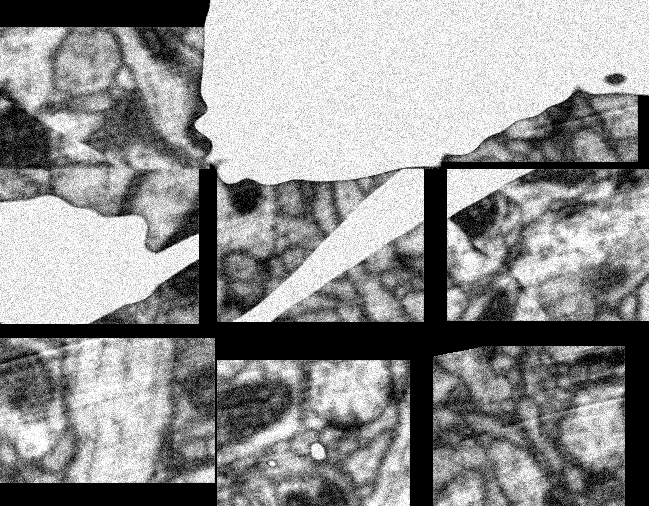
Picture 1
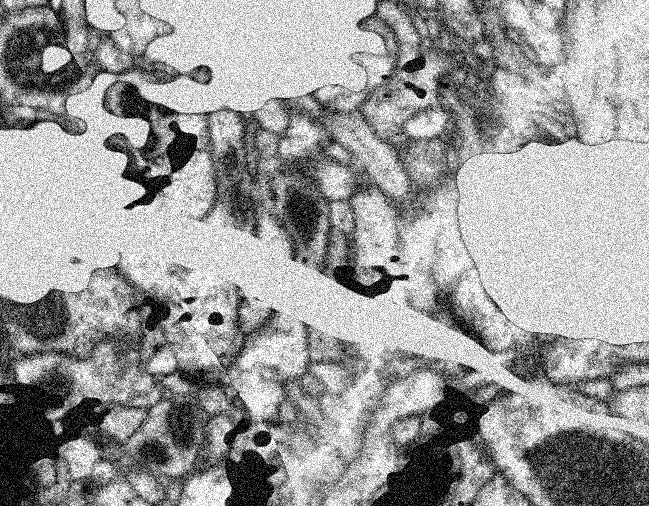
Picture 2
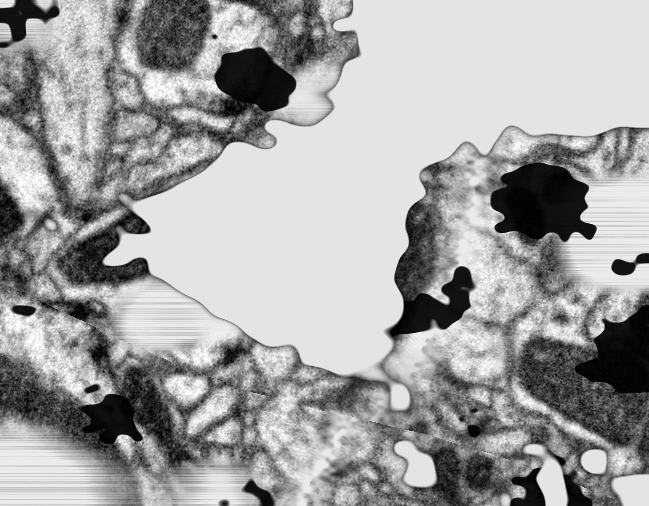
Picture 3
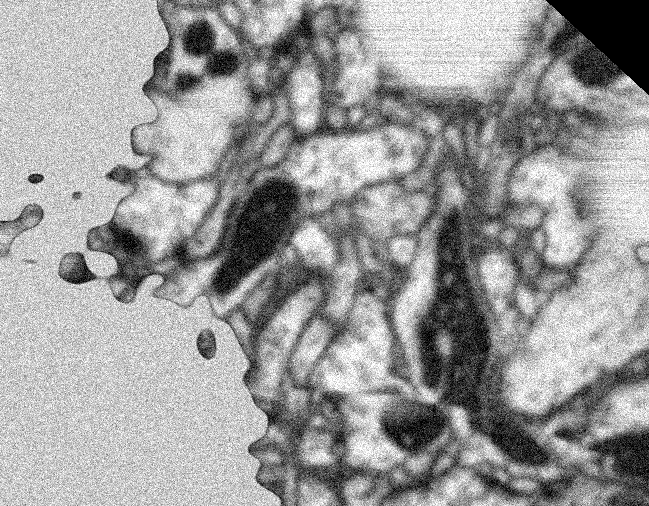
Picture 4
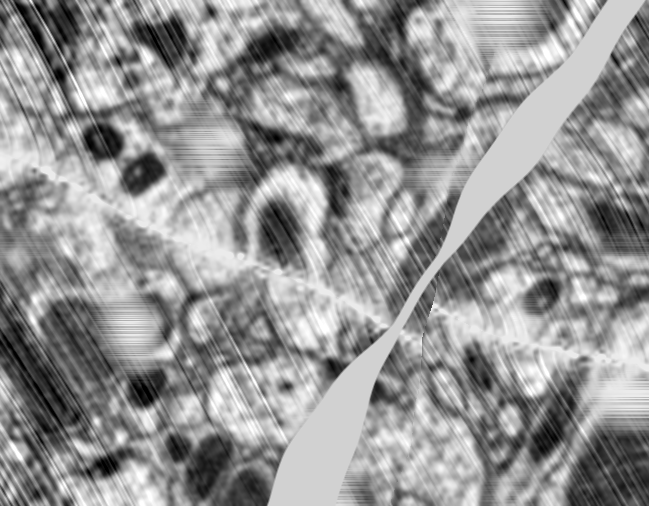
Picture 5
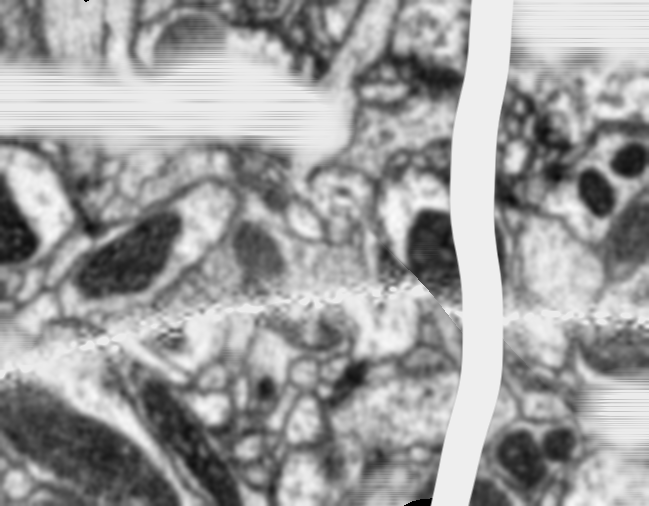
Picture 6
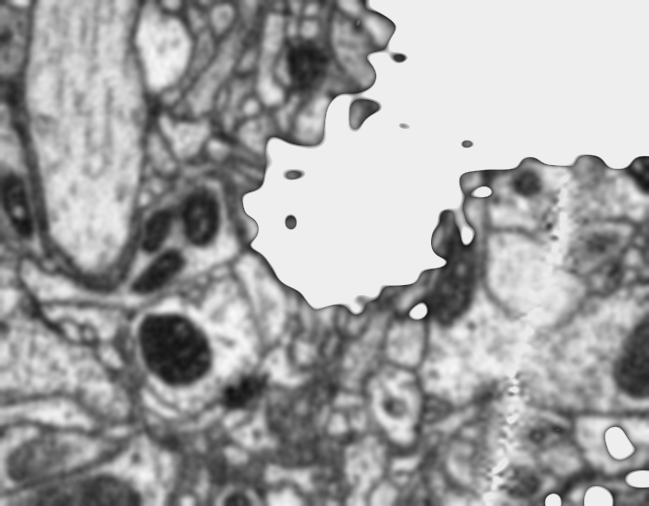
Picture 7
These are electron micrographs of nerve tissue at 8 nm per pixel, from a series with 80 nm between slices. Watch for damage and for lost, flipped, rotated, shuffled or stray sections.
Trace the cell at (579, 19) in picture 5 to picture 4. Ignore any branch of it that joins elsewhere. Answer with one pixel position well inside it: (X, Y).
(579, 198)

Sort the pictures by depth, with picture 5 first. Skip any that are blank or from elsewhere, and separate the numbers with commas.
5, 6, 3, 1, 4, 2, 7

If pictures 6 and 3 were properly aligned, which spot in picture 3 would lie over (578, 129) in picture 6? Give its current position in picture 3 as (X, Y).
(510, 150)

